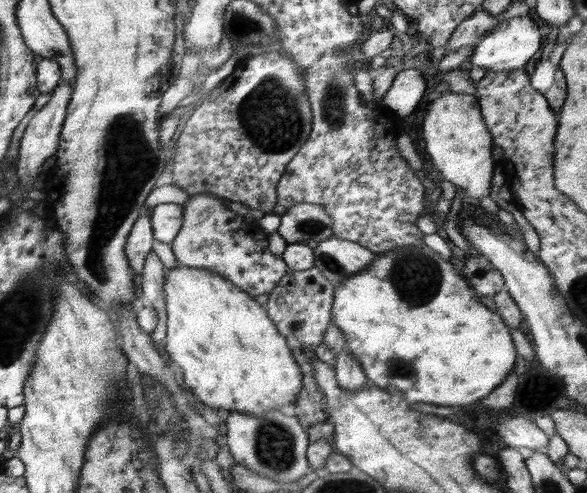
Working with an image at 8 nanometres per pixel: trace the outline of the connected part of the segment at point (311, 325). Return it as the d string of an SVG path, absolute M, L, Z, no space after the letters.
M313 266L303 271L288 271L268 293L266 312L291 348L305 346L316 351L323 342L331 323L334 289L333 283Z

